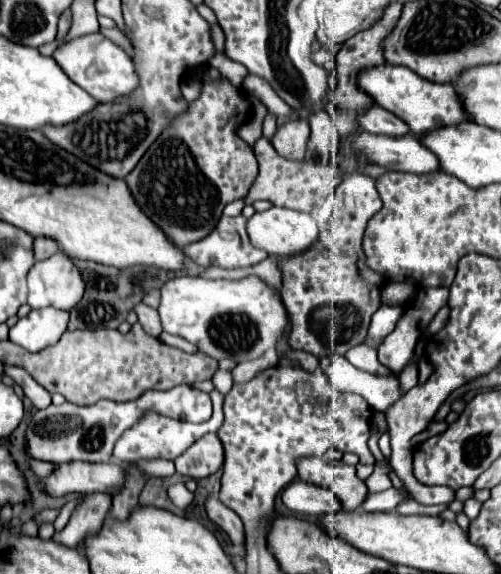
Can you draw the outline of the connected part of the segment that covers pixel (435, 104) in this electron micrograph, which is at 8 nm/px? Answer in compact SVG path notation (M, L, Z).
M381 64L381 66L365 68L365 70L357 72L353 76L353 80L359 86L359 90L363 90L367 96L373 98L375 104L379 104L381 108L387 108L397 118L407 122L407 126L411 128L411 132L415 136L421 136L421 134L441 128L441 126L469 122L469 116L451 84L435 84L435 82L423 80L421 76L417 76L415 72L411 72L405 66Z

